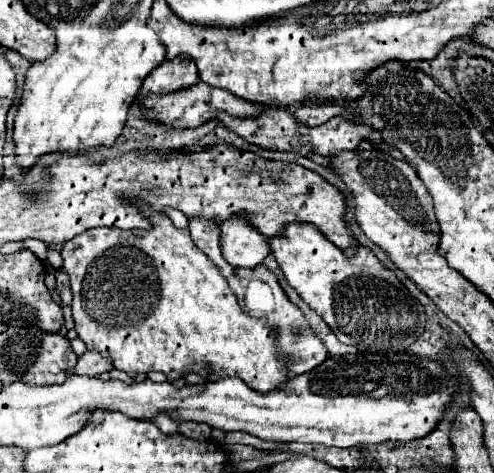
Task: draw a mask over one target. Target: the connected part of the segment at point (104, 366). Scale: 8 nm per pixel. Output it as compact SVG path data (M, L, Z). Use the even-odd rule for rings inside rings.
M87 350L79 360L77 364L69 370L69 374L85 374L85 376L101 376L103 372L109 372L113 366L111 362L99 354L99 352L93 352L93 350Z

